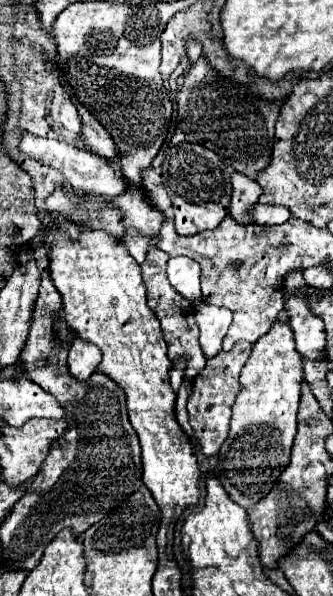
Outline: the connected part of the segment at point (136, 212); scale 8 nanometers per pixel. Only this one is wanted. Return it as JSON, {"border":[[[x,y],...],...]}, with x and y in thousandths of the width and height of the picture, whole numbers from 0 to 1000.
{"border":[[[390,315],[372,326],[336,332],[336,346],[348,346],[366,356],[366,379],[378,386],[408,383],[420,393],[438,393],[444,399],[468,399],[480,389],[480,379],[492,372],[492,362],[468,356],[432,332],[420,315]]]}

